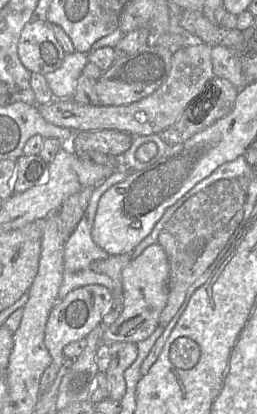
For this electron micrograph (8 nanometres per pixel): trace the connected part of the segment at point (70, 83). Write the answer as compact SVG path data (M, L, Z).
M75 51L72 54L65 54L60 68L43 75L54 98L73 99L78 78L88 62L87 54Z

